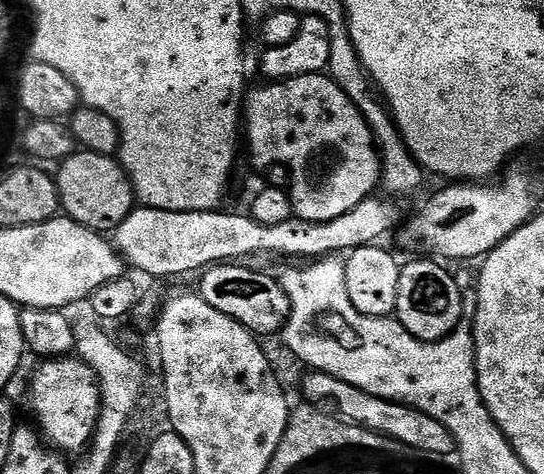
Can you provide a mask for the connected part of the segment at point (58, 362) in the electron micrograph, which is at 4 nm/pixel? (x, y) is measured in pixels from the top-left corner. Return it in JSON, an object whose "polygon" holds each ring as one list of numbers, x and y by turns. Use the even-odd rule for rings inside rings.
{"polygon":[[77,356,51,358,39,366,42,367,35,372,34,379,30,382,30,406,38,417,36,425,43,439,53,449,66,456,81,455,94,439,94,429,98,426,98,417,102,411,102,390,98,387,98,377,94,375,88,363]]}

